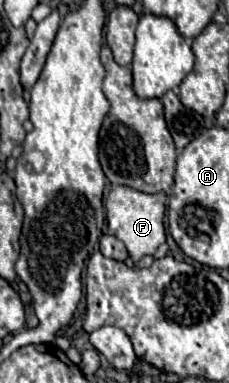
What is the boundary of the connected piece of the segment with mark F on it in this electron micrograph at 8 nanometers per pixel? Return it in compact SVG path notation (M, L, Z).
M114 186L106 198L106 222L108 234L114 234L120 242L124 242L132 262L136 264L142 256L154 254L160 244L166 242L164 232L164 210L166 210L166 194L146 194L134 190L130 186Z

